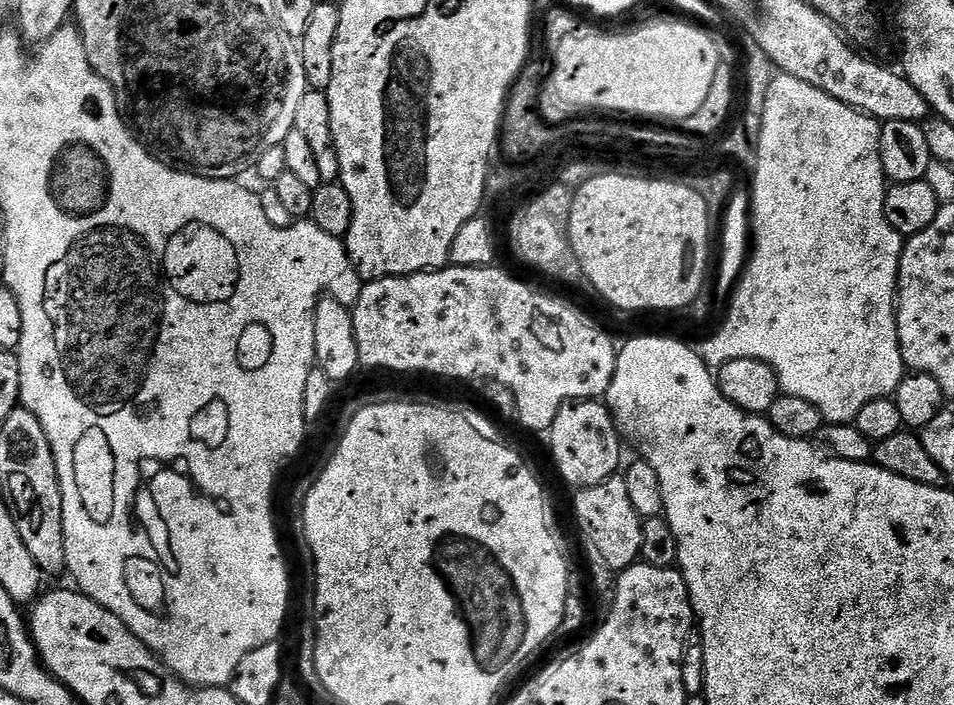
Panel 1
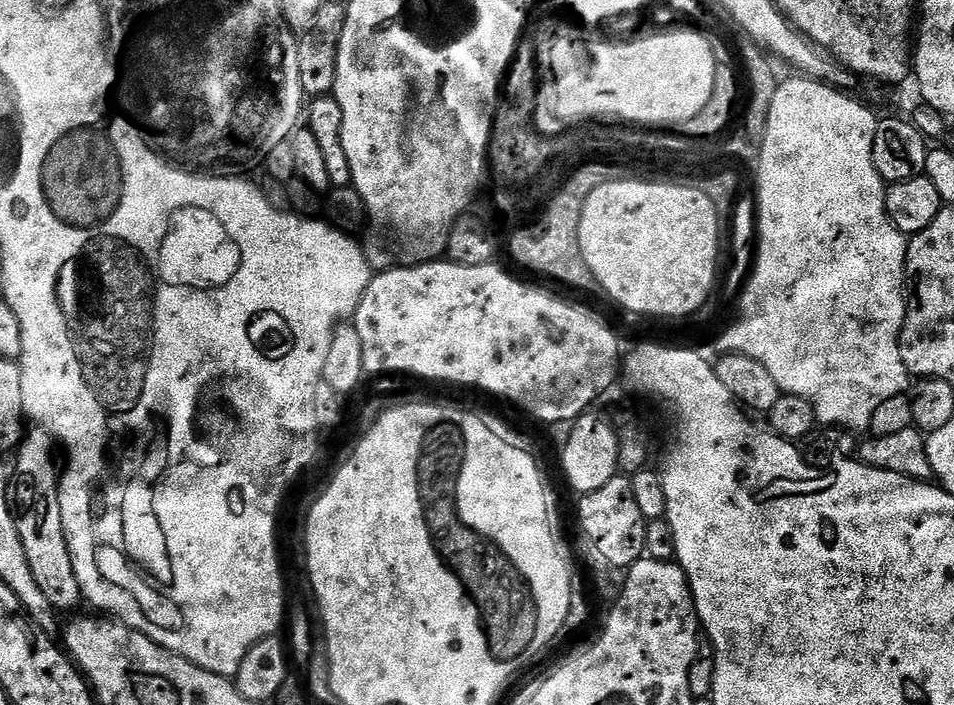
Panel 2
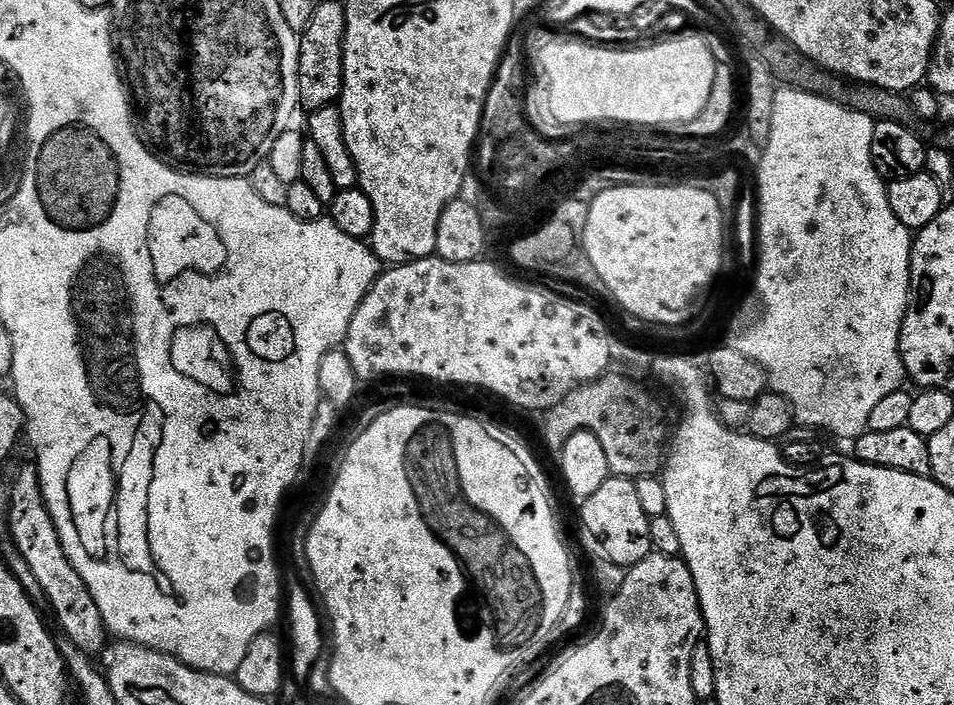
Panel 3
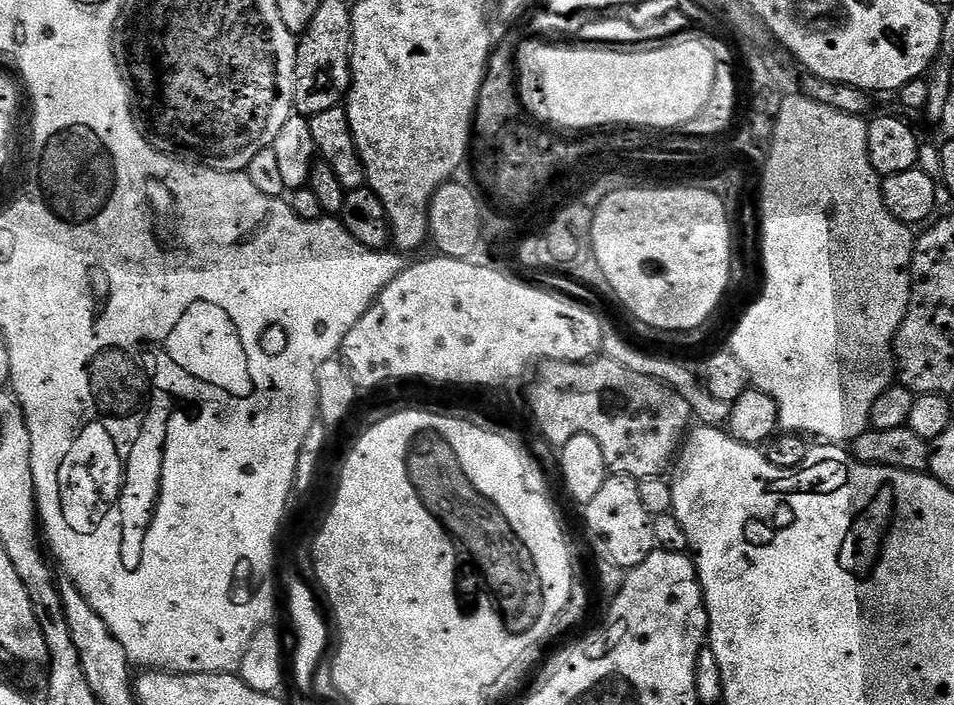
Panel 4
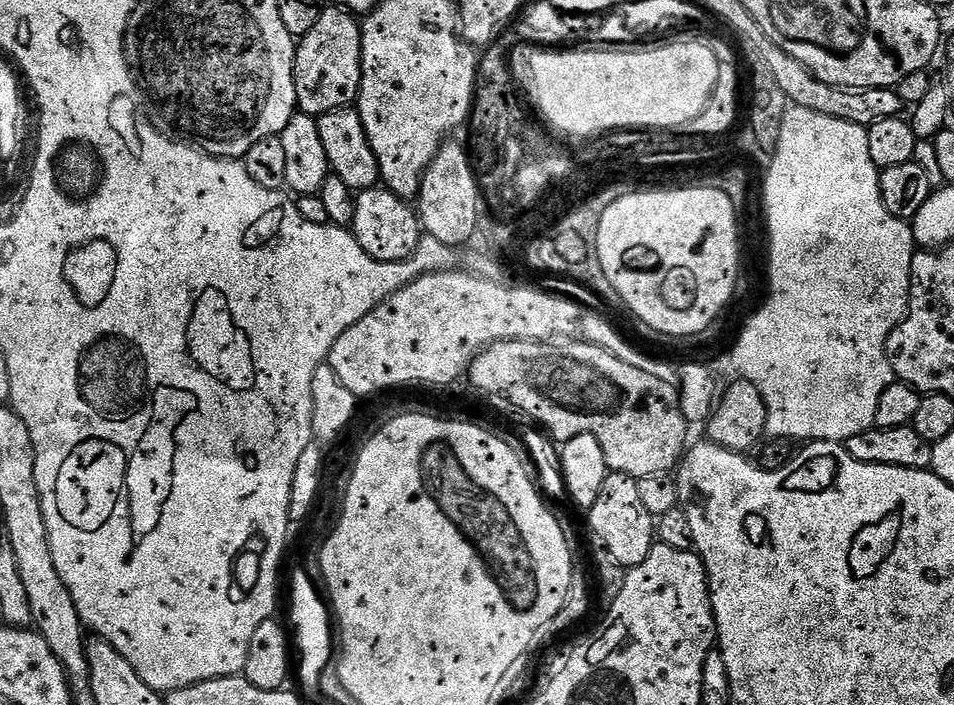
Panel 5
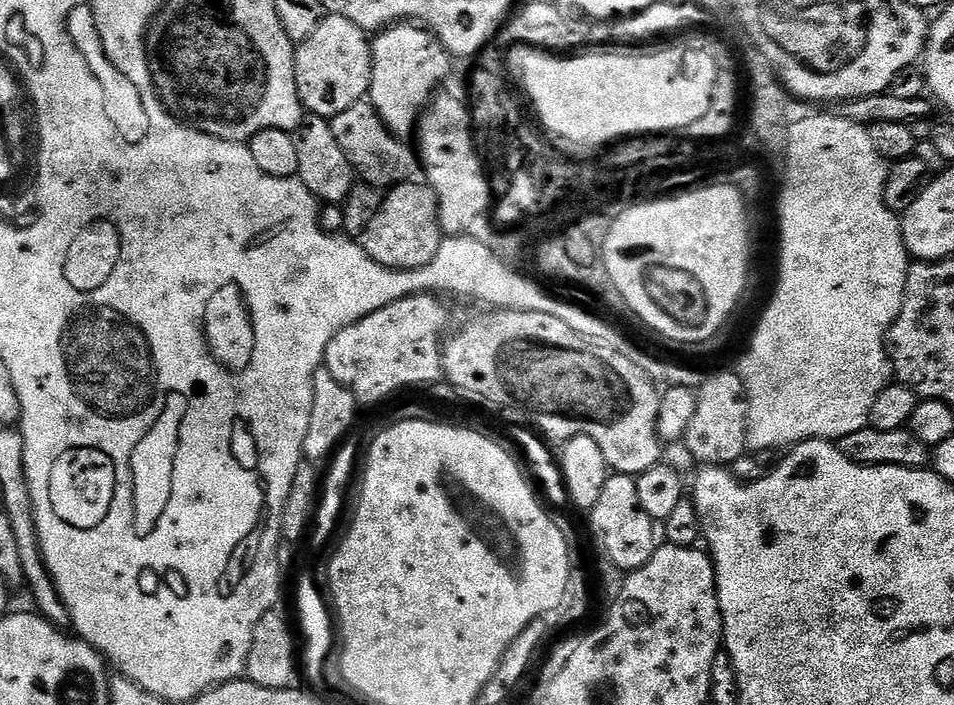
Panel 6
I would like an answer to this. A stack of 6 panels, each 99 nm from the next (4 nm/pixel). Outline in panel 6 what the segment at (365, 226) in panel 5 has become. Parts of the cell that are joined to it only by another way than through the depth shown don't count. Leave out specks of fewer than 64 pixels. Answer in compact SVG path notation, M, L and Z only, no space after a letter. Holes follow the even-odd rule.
M405 182L389 188L383 193L378 214L370 226L366 226L362 237L362 246L374 262L383 268L418 270L433 261L438 254L442 239L440 231L440 204L436 201L434 190L427 183Z

